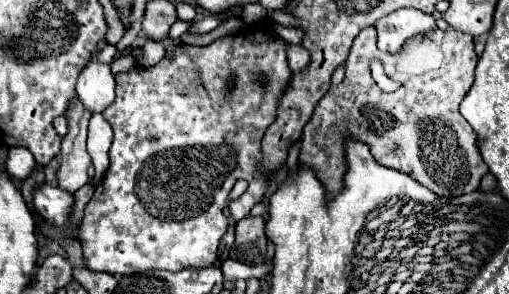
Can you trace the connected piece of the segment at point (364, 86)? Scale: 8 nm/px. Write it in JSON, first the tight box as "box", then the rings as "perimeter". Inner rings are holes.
{"box":[300,26,488,196],"perimeter":[[[370,26],[358,34],[352,44],[350,56],[346,60],[346,78],[338,86],[330,86],[330,90],[322,96],[316,104],[310,122],[304,126],[302,134],[302,150],[300,150],[300,164],[312,166],[318,178],[324,182],[328,194],[338,194],[342,190],[342,176],[344,176],[344,138],[340,132],[346,128],[346,136],[366,142],[370,146],[372,156],[376,162],[388,168],[402,170],[410,174],[414,180],[430,188],[434,194],[440,196],[454,196],[466,194],[480,188],[480,178],[488,172],[486,162],[480,156],[476,144],[476,132],[466,122],[466,118],[458,112],[460,102],[468,94],[474,82],[474,68],[478,62],[478,54],[474,52],[474,40],[470,34],[460,30],[430,30],[424,36],[410,38],[400,52],[396,54],[382,54],[376,48],[376,28]],[[380,58],[386,70],[386,76],[398,84],[396,92],[384,92],[378,88],[370,74],[370,60]],[[342,122],[342,128],[336,130],[336,124]]]}

